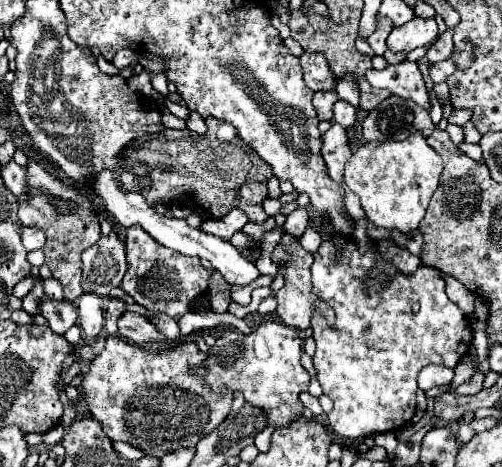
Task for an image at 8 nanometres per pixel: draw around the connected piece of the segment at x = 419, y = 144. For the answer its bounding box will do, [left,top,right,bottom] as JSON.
[344,133,442,233]

